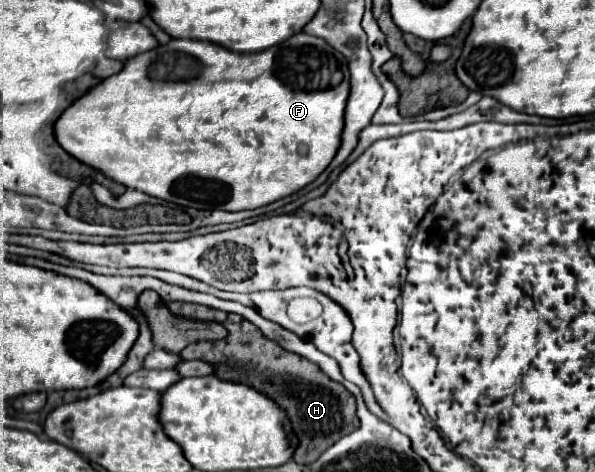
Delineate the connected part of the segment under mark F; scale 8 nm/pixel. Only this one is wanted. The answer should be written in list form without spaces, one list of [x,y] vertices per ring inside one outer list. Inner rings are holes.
[[[299,32],[291,36],[289,40],[273,48],[267,48],[259,54],[235,54],[211,42],[173,38],[169,44],[161,44],[149,52],[133,56],[131,60],[125,62],[119,74],[105,78],[101,84],[97,84],[85,96],[81,96],[73,106],[69,106],[59,116],[59,120],[55,122],[55,134],[57,134],[59,144],[71,156],[101,170],[105,176],[113,178],[115,182],[127,188],[145,192],[149,196],[155,196],[155,198],[161,198],[185,208],[199,208],[199,210],[219,208],[219,210],[229,210],[229,212],[255,210],[279,198],[291,196],[293,192],[311,184],[329,166],[335,152],[339,150],[339,136],[343,134],[343,112],[345,112],[349,92],[351,92],[351,74],[347,68],[347,60],[335,48],[331,48],[323,38],[309,36],[305,32]]]

